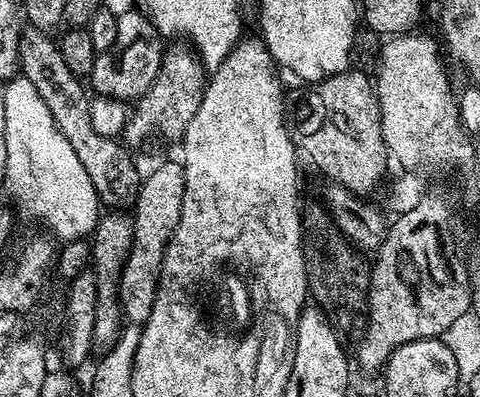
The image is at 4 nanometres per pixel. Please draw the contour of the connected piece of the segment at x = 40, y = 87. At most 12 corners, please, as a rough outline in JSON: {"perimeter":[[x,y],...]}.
{"perimeter":[[27,25],[21,77],[40,92],[99,203],[133,207],[143,175],[92,128],[91,95],[58,42]]}

